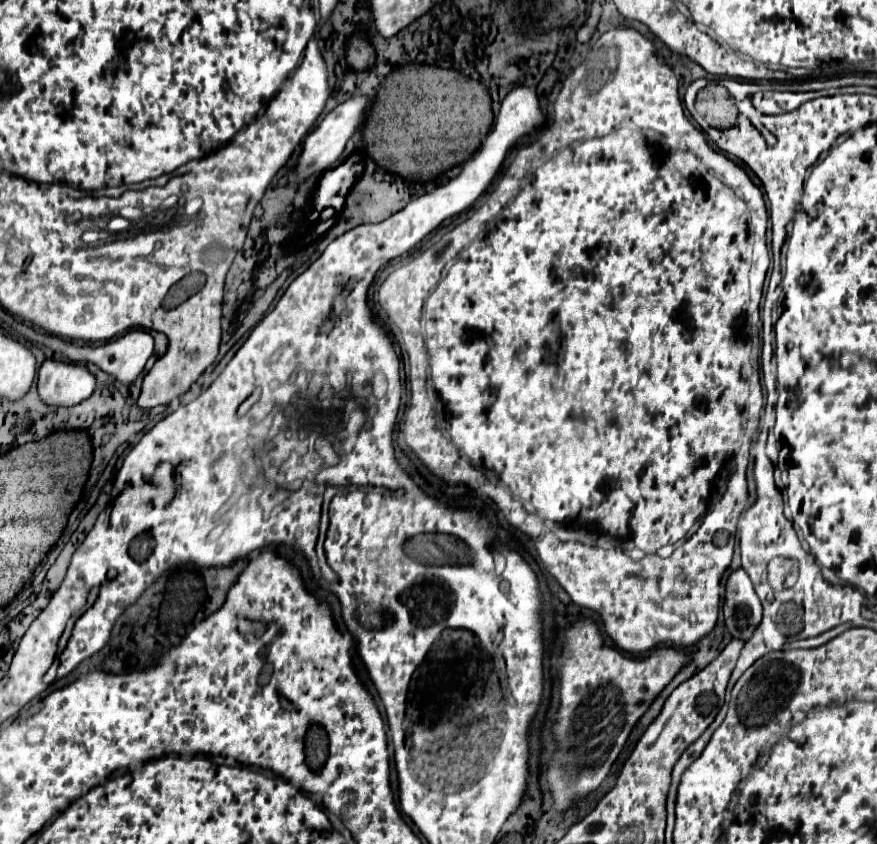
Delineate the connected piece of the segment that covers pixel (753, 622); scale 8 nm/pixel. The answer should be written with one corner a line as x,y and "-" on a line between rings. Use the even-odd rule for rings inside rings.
736,569
730,573
724,599
726,629
732,633
732,637
748,641
754,629
760,625
762,605
744,569

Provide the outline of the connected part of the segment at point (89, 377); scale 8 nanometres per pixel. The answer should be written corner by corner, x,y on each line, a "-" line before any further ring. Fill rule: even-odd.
48,359
38,371
38,395
46,405
78,405
92,395
94,387
94,375
82,365

